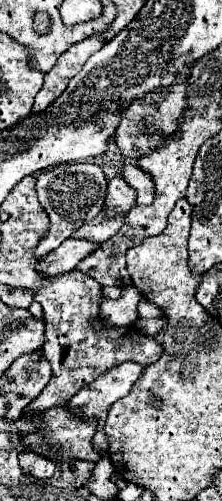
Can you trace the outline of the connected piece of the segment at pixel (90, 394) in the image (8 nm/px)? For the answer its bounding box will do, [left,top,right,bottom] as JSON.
[68,362,144,454]

